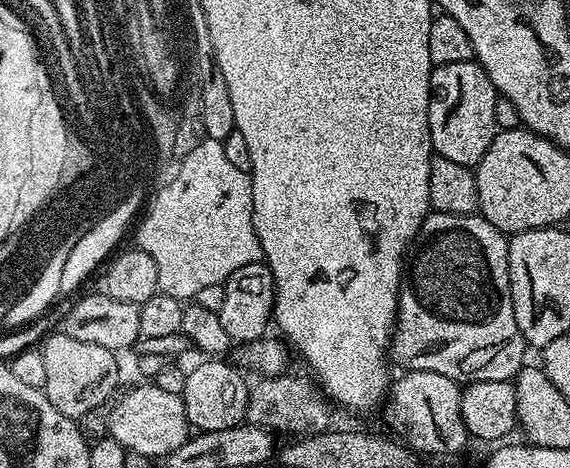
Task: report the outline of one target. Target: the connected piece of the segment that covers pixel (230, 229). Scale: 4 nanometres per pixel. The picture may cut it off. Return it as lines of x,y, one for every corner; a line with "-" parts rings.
204,136
202,139
196,140
192,149
188,154
185,154
180,163
179,170
176,172
176,177
167,186
160,188
154,196
150,198
149,207
151,210
147,214
142,214
143,222
139,225
139,230
136,231
135,237
137,247
141,251
145,251
145,255
149,255
153,259
153,263
157,263
157,283
159,284
159,292
176,297
178,301
186,302
188,299
193,299
197,295
197,291
203,290
205,287
213,287
214,285
223,285
229,275
233,275
233,271
237,271
237,267
245,267
245,263
253,263
260,260
261,250
259,248
259,240
255,234
253,227
253,187
248,173
233,167
233,163
229,163
228,156
223,150
223,142
213,139
212,137

